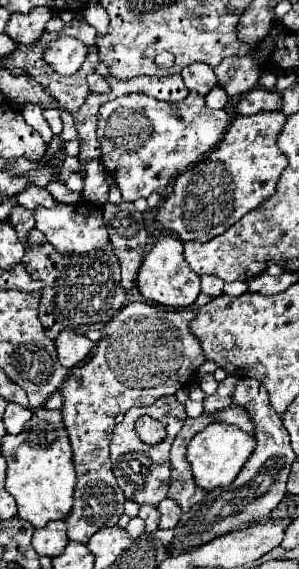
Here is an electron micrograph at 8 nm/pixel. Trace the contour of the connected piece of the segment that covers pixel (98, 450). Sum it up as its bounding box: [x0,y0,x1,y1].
[63,301,205,543]

